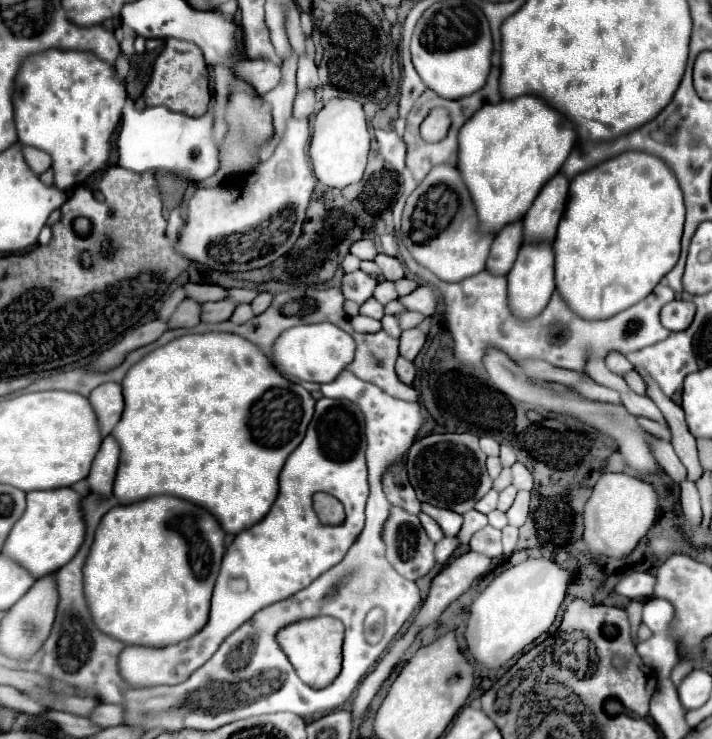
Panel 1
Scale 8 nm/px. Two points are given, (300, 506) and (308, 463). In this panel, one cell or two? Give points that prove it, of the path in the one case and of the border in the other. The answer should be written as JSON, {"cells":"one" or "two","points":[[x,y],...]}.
{"cells":"one","points":[[303,483]]}

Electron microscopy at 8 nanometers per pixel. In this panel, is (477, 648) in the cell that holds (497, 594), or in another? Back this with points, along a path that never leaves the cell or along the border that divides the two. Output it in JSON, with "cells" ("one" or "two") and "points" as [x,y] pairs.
{"cells":"one","points":[[493,626]]}

